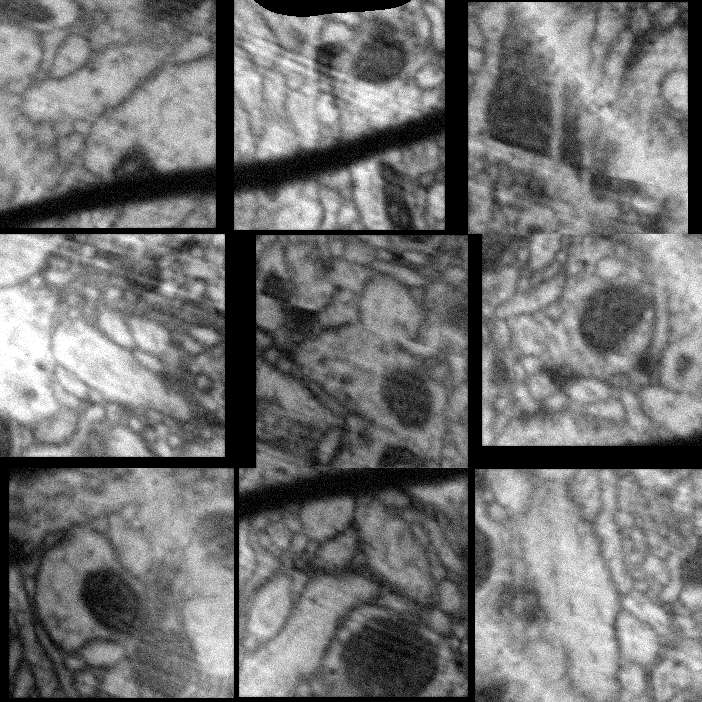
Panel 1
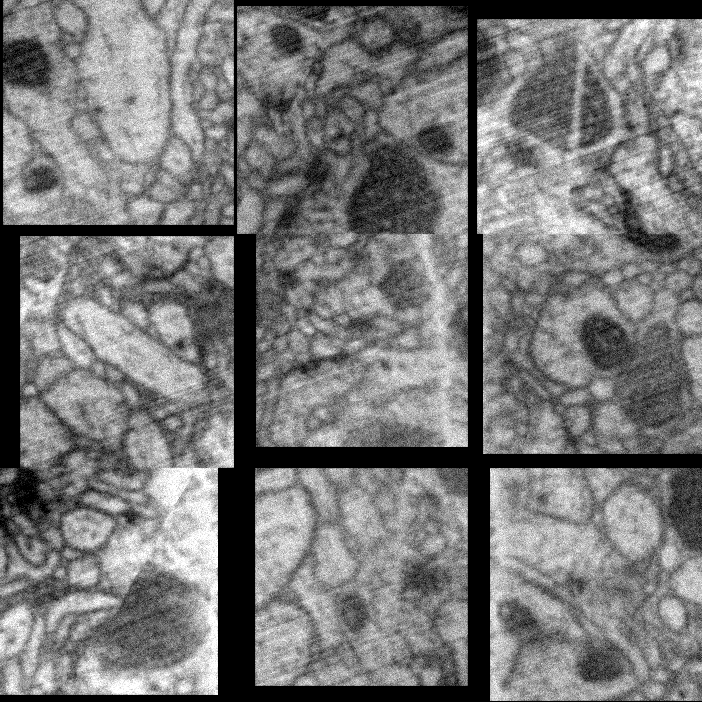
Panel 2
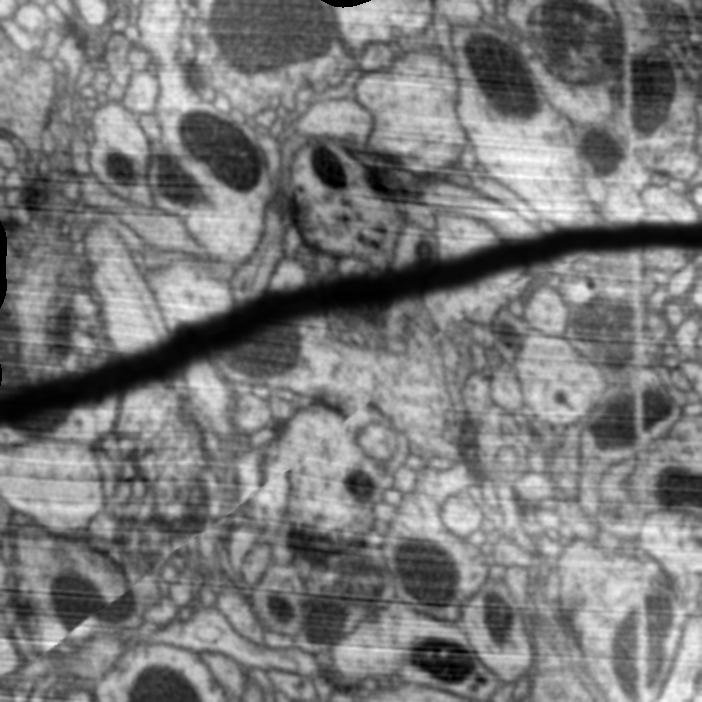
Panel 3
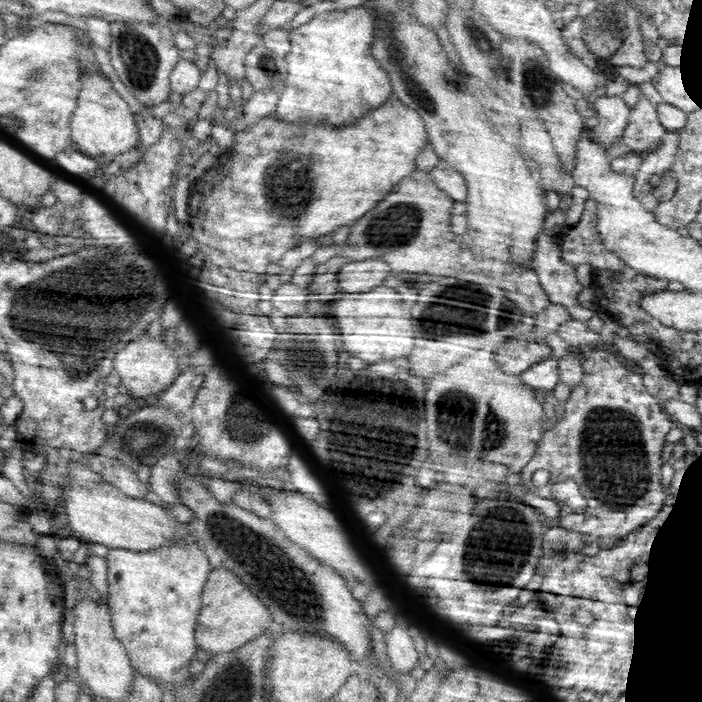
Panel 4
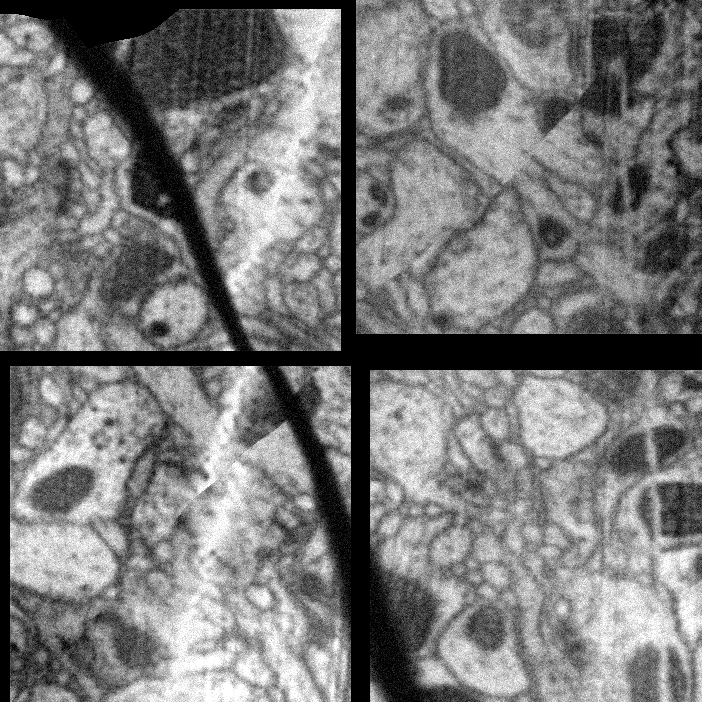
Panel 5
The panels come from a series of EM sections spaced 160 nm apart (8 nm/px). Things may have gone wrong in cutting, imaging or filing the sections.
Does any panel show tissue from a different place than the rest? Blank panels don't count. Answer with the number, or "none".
none

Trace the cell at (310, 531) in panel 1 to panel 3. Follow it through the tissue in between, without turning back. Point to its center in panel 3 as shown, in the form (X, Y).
(195, 311)

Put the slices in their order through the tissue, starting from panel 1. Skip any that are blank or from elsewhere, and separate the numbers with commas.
1, 2, 4, 5, 3

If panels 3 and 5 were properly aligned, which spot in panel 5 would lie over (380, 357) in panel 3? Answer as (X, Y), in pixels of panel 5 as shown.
(405, 403)

